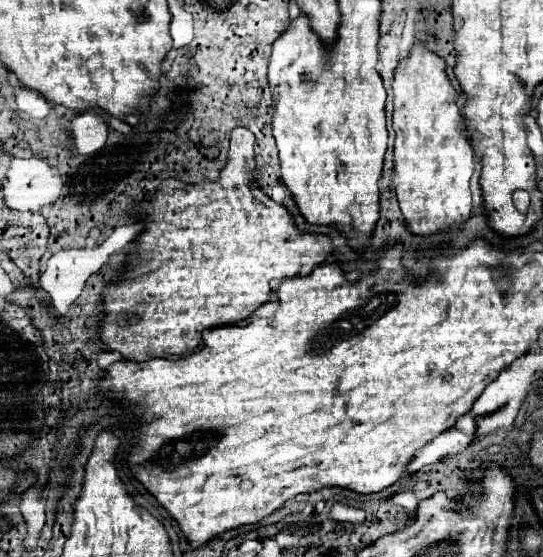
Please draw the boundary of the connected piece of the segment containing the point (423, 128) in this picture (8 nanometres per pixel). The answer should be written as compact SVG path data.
M415 41L393 77L395 111L395 191L407 227L415 235L429 235L463 223L473 209L469 179L475 171L475 153L457 103L459 93L447 77L447 63Z

